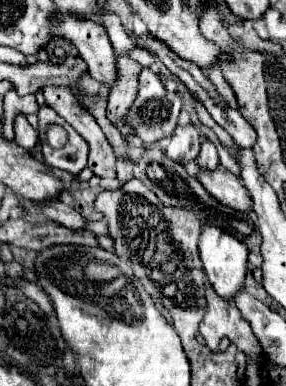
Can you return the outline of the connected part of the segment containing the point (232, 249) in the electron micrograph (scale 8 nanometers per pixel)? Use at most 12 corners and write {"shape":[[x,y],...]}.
{"shape":[[204,224],[198,252],[220,296],[244,288],[248,248]]}

